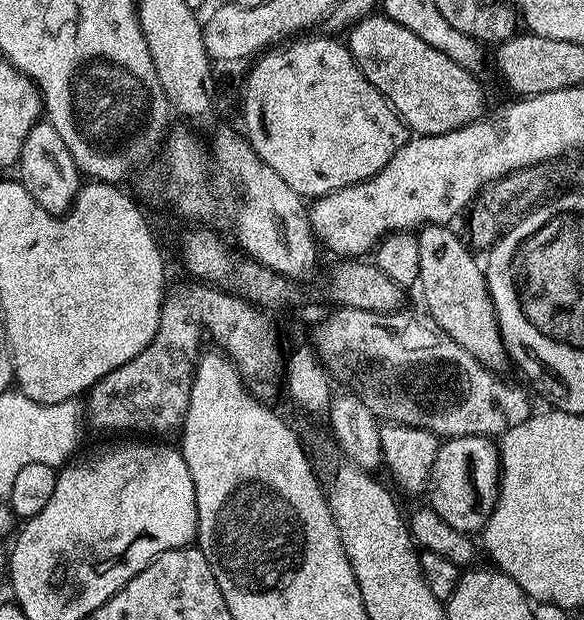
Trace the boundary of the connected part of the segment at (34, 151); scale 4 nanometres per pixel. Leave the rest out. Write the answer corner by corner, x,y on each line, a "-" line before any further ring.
38,121
26,133
26,141
22,145
20,162
18,164
18,181
52,215
62,215
72,208
76,194
82,186
80,170
74,165
74,157
70,157
70,149
66,149
58,129
47,121

